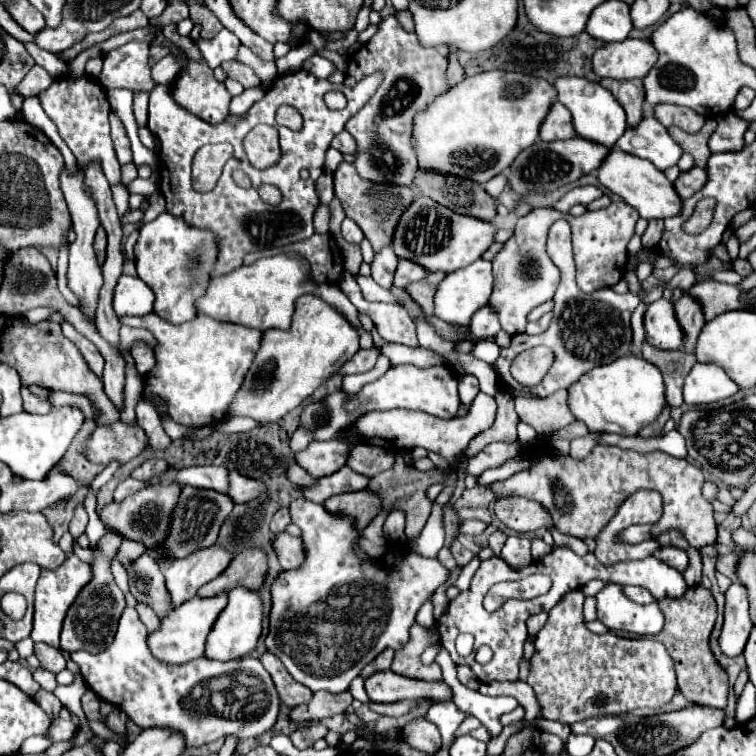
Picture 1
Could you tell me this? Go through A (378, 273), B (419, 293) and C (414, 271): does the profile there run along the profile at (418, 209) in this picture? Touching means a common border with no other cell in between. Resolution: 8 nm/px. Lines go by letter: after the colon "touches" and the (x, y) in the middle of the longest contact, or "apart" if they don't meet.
A: touches (394, 251)
B: touches (438, 271)
C: touches (416, 262)

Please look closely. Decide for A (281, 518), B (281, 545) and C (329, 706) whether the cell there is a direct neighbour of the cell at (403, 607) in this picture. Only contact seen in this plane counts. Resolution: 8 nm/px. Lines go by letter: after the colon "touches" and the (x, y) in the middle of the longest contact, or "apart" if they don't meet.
A: touches (290, 514)
B: touches (305, 556)
C: touches (330, 692)

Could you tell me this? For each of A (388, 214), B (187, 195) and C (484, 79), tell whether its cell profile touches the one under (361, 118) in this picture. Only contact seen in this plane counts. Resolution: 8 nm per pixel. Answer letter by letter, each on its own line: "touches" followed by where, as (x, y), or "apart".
A: touches (379, 182)
B: touches (369, 98)
C: touches (413, 127)

